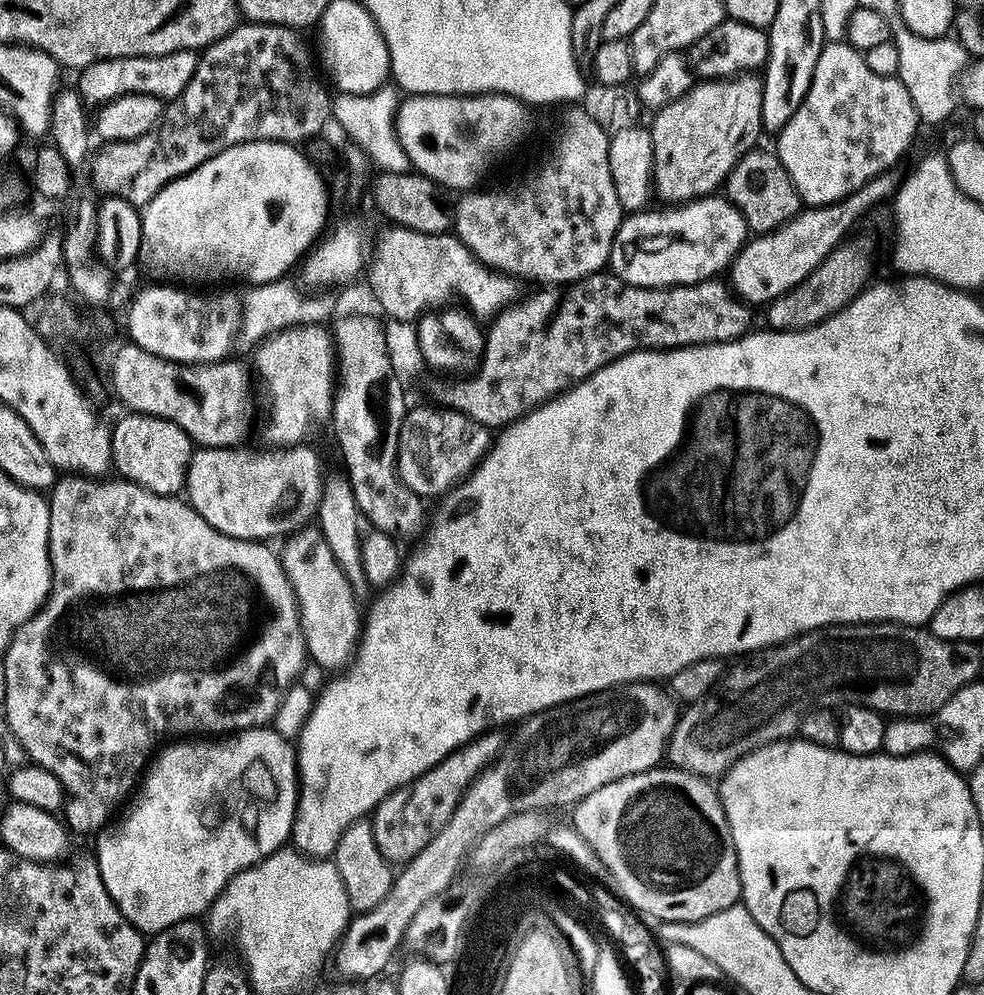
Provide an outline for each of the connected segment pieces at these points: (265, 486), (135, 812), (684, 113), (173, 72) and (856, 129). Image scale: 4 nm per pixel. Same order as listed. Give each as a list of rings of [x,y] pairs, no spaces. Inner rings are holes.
[[[307,443],[295,446],[272,446],[269,452],[255,452],[245,446],[230,448],[197,447],[188,459],[188,479],[186,481],[186,499],[192,508],[227,536],[239,540],[271,541],[271,536],[283,537],[307,525],[317,515],[319,500],[323,496],[326,481],[324,464],[320,456]]]
[[[272,726],[246,728],[237,731],[235,734],[225,735],[223,738],[184,738],[179,742],[169,743],[155,757],[155,760],[151,767],[143,773],[142,779],[139,781],[138,791],[135,793],[135,796],[137,795],[136,801],[134,801],[135,796],[131,801],[131,804],[133,803],[132,809],[125,814],[124,820],[117,819],[115,823],[105,827],[95,837],[95,840],[97,840],[96,849],[94,849],[96,865],[102,874],[102,882],[110,894],[110,898],[116,903],[118,910],[141,934],[165,932],[167,928],[183,920],[196,920],[203,917],[211,909],[212,903],[218,899],[225,886],[238,873],[244,872],[248,868],[253,868],[255,864],[260,863],[260,861],[266,859],[268,856],[281,851],[287,845],[284,844],[287,840],[289,843],[290,837],[294,832],[296,810],[298,807],[296,750],[293,741],[290,742],[282,733],[275,732]]]
[[[736,74],[731,78],[708,78],[696,82],[688,93],[659,109],[650,123],[652,133],[652,187],[655,199],[665,200],[668,206],[679,206],[685,202],[711,196],[716,188],[725,183],[732,167],[746,153],[757,147],[756,139],[762,135],[763,86],[756,74]]]
[[[175,52],[150,58],[135,56],[94,62],[89,68],[79,73],[78,91],[85,102],[89,105],[96,104],[95,106],[116,100],[119,96],[129,96],[131,92],[158,96],[167,102],[173,100],[178,94],[182,94],[182,90],[186,90],[186,82],[190,82],[194,74],[197,59],[195,52]]]
[[[847,41],[828,42],[822,47],[805,98],[802,100],[792,119],[785,124],[777,135],[778,146],[776,146],[776,153],[783,164],[783,168],[790,174],[791,181],[794,182],[794,186],[800,194],[801,201],[809,207],[828,206],[848,198],[850,194],[859,190],[866,182],[877,179],[881,174],[884,174],[884,171],[892,167],[909,148],[917,128],[920,128],[920,121],[912,96],[899,77],[880,76],[871,73],[870,68],[866,66],[863,53],[859,49],[852,47]]]

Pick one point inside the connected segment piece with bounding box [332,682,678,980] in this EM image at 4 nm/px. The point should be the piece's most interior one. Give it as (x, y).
(558, 757)

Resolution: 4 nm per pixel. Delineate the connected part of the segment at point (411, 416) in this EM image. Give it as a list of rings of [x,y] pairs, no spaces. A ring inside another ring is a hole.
[[[409,407],[400,427],[400,445],[396,451],[396,471],[402,482],[422,498],[443,497],[473,472],[494,443],[493,433],[482,422],[452,408]]]

